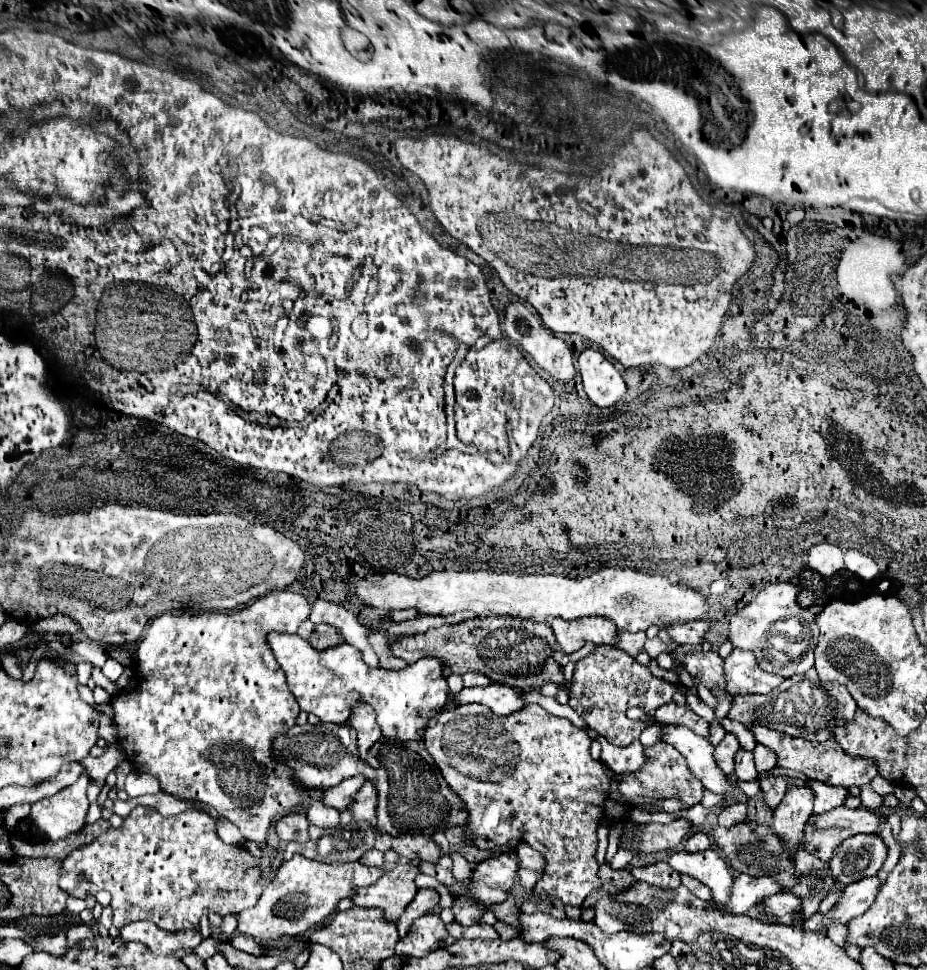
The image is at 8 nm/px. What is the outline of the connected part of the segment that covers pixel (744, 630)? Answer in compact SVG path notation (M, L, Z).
M790 582L768 584L728 622L728 640L740 650L754 652L756 662L764 672L784 678L794 674L802 676L814 666L814 648L818 642L818 626L814 622L814 614L808 608L798 606L798 592L800 588Z

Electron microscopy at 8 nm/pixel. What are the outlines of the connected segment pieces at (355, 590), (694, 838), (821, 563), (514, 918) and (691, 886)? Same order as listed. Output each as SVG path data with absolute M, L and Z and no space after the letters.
M602 568L586 578L572 580L566 576L516 576L496 572L432 572L420 580L388 572L380 582L360 578L346 582L346 592L368 606L392 610L414 608L420 614L450 616L462 610L472 610L476 616L508 614L512 618L566 618L604 616L626 632L640 632L652 624L668 624L672 620L698 620L708 612L700 592L682 584L672 584L664 576L642 574L630 568Z
M702 832L692 834L692 836L686 840L686 844L684 844L684 850L686 850L686 852L698 852L698 850L706 850L706 848L710 848L710 840L708 840L708 836L702 834Z
M828 542L814 544L808 550L808 566L822 576L832 576L844 568L842 554L844 554L842 548L834 546L834 544L828 544Z
M508 894L508 898L506 898L504 902L500 902L500 904L492 904L490 910L496 914L498 920L502 920L502 922L506 922L506 924L514 924L514 926L518 928L518 924L520 924L520 922L518 922L520 910L518 910L516 900L514 900L512 894Z
M682 874L682 884L700 900L712 900L712 890L708 890L704 882L696 882L696 878L688 878L686 874Z

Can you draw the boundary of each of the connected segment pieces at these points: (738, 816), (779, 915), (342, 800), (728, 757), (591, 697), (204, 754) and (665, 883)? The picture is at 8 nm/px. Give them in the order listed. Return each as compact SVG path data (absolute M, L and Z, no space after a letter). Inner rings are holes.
M748 802L730 804L718 812L718 824L720 826L732 826L734 822L742 822L746 816L748 816Z
M780 892L770 898L764 898L766 912L770 918L776 918L780 924L792 924L800 912L800 900L790 892Z
M354 776L354 778L348 778L344 782L340 782L338 786L322 792L320 800L322 804L330 806L330 808L336 808L336 810L346 810L350 806L350 800L352 796L358 792L358 788L364 784L364 778L362 776Z
M726 734L722 738L722 742L716 746L716 760L718 760L718 766L728 774L728 776L734 776L734 756L736 756L736 750L740 750L740 744L736 740L734 734Z
M598 646L590 656L576 662L574 684L570 690L570 706L584 718L584 722L598 730L610 744L628 746L632 744L644 730L644 722L626 718L626 710L630 706L638 706L644 714L652 714L656 708L664 706L668 698L676 692L686 694L686 686L680 682L668 682L664 678L652 676L648 666L640 666L628 652L616 646Z
M274 590L272 594L266 594L264 598L258 598L254 600L250 606L242 608L242 610L234 610L234 612L200 612L200 614L180 614L180 616L174 616L174 614L162 614L158 618L154 618L142 640L138 642L138 648L136 648L136 658L138 658L138 666L134 670L134 678L130 680L130 684L120 690L120 694L116 694L112 698L112 708L114 708L114 722L117 728L117 736L119 745L124 752L128 752L126 757L132 764L137 766L140 773L149 773L156 777L162 788L162 792L166 794L172 794L174 796L180 796L180 798L186 798L186 800L196 800L196 802L202 802L202 804L208 804L214 800L214 806L216 812L224 818L228 818L230 822L234 822L238 828L240 828L240 834L244 836L244 840L248 842L258 842L258 844L264 844L264 840L268 838L268 828L272 822L276 822L280 816L288 814L290 810L296 810L300 804L302 804L302 792L300 788L294 786L294 780L292 780L292 770L270 760L270 742L276 734L280 732L286 732L292 728L292 724L296 724L296 716L300 712L298 708L298 702L296 698L292 696L292 692L288 690L288 684L286 684L286 678L284 678L284 672L282 668L276 664L274 656L272 656L272 650L266 642L266 634L276 630L276 632L296 632L298 626L310 616L310 604L308 600L302 596L302 594L296 594L296 592L290 592L290 590Z
M656 862L652 866L644 868L632 868L632 874L636 880L644 880L648 884L660 886L660 888L678 888L680 886L680 874L668 866L668 862Z

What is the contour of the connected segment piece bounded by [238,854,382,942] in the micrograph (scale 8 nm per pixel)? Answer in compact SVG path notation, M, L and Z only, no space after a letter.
M294 854L292 860L284 862L274 880L262 892L258 904L238 914L238 930L242 934L254 936L258 942L268 938L298 936L310 928L322 924L342 898L350 898L356 892L356 886L370 886L382 876L382 870L368 868L360 860L356 862L318 862L302 854Z

